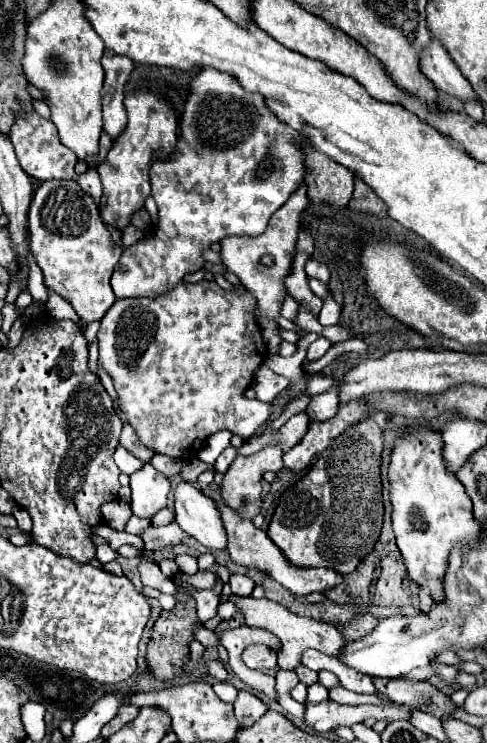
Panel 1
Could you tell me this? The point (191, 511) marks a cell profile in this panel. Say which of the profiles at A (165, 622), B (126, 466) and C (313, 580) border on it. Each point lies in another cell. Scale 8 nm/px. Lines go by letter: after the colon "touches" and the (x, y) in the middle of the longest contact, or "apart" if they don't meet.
A: apart
B: apart
C: touches (223, 525)

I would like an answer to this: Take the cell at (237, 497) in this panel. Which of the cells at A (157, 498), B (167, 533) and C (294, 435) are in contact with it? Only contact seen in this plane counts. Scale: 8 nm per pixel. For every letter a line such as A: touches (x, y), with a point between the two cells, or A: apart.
A: apart
B: apart
C: touches (265, 445)

